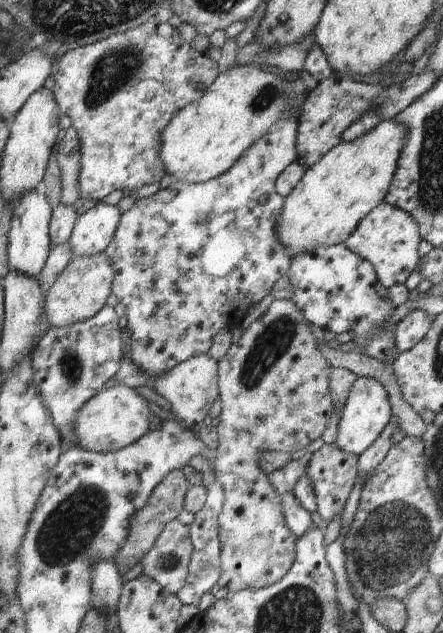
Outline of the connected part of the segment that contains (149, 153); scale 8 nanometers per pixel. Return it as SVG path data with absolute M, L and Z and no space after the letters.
M151 17L146 23L138 27L129 29L121 34L111 35L108 39L102 39L94 45L86 45L86 47L73 45L62 57L57 58L58 71L54 75L54 87L52 89L55 102L58 104L60 113L68 115L71 119L71 126L77 131L79 140L81 141L81 154L79 159L80 169L78 172L78 191L79 197L82 199L94 199L94 201L102 202L112 191L122 189L125 193L140 189L143 185L150 183L158 183L164 174L167 173L162 161L160 161L159 151L161 148L161 135L164 128L170 123L170 120L185 105L200 101L204 92L212 85L212 82L218 77L220 69L217 62L210 59L206 52L197 52L180 36L178 28L172 27L168 22L160 23L155 17Z

